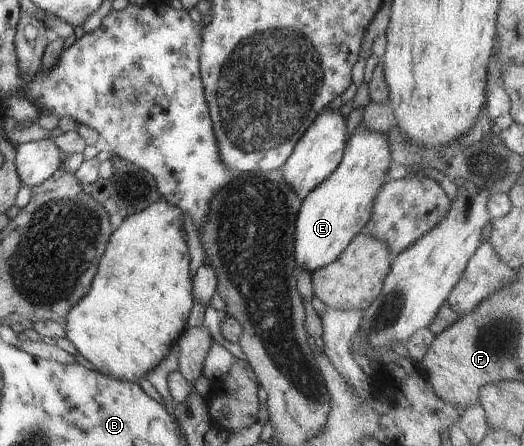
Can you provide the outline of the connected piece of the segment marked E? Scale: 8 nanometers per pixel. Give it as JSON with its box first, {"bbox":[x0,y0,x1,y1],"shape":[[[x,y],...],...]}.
{"bbox":[294,125,390,273],"shape":[[[360,125],[347,138],[338,167],[300,204],[294,242],[294,259],[299,269],[313,273],[332,263],[356,235],[365,231],[374,209],[374,199],[389,178],[390,162],[390,142],[385,133],[368,131]]]}

